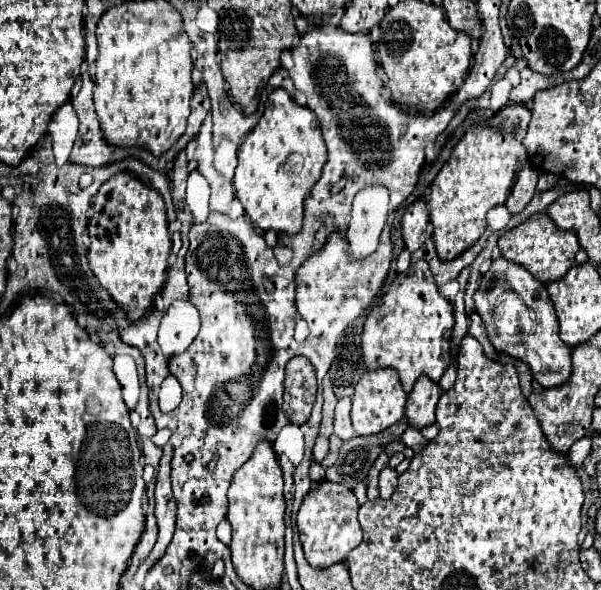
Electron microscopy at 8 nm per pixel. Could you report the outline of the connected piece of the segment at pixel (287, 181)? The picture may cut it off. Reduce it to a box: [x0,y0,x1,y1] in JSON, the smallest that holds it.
[233,89,327,235]

